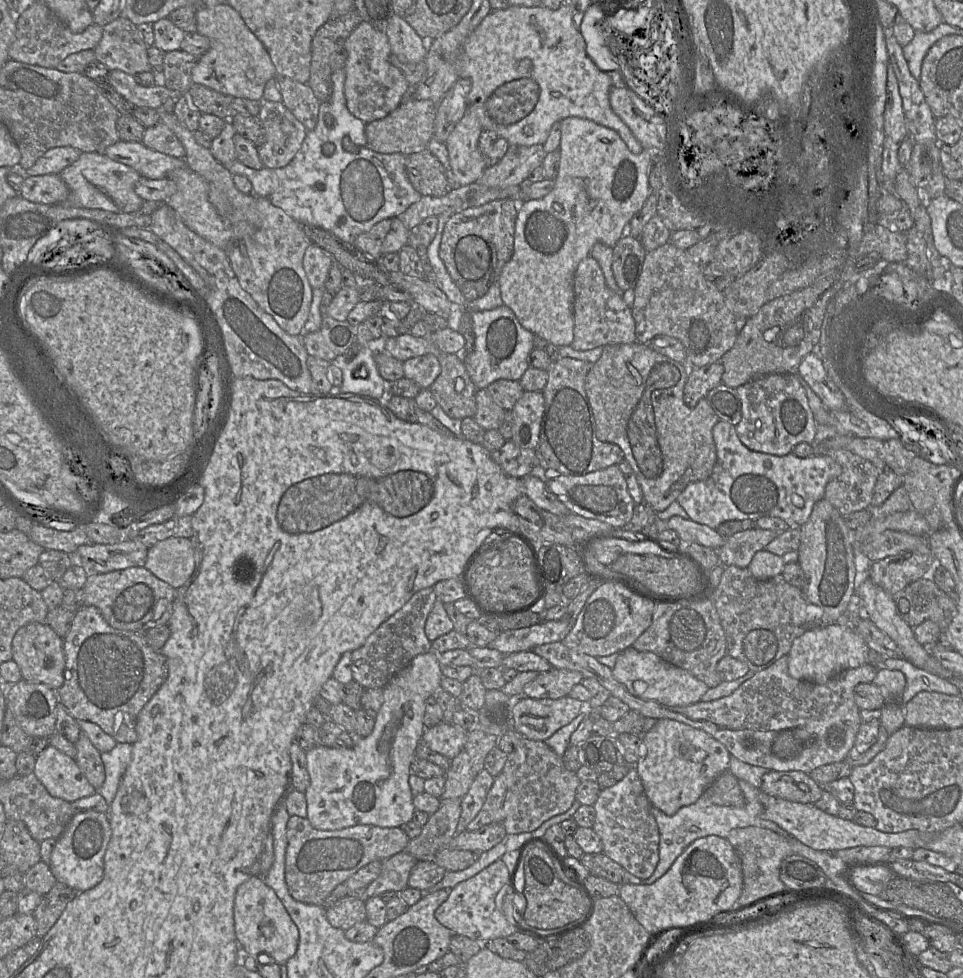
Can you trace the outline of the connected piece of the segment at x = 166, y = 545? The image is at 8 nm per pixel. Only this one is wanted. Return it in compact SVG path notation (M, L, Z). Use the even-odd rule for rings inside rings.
M170 537L148 548L144 567L174 589L183 586L195 571L192 542L185 537Z

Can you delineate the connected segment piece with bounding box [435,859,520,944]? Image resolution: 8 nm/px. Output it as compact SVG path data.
M499 859L473 877L458 883L451 888L448 898L436 909L436 919L454 934L466 936L481 944L518 932L520 928L506 919L496 903L496 895L508 884L510 873L504 861Z

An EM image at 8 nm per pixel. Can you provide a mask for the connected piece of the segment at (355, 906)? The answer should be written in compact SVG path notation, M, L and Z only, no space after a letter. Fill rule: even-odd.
M344 896L325 910L329 923L344 931L366 920L365 901L356 896Z

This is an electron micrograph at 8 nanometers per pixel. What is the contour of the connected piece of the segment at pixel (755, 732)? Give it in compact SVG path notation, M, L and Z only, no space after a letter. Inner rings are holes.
M562 641L542 644L532 651L547 660L552 668L577 671L583 678L596 679L612 696L645 718L673 719L703 730L742 762L769 771L801 771L807 774L823 765L845 759L862 724L860 710L854 700L854 689L858 684L871 683L878 672L875 665L864 664L847 669L824 684L817 684L792 678L786 655L768 668L754 673L729 696L688 706L669 706L632 695L614 677L612 669L601 664L596 657L568 648Z

